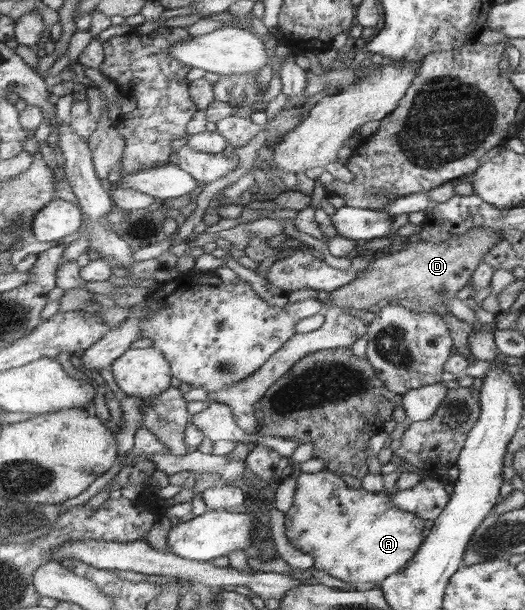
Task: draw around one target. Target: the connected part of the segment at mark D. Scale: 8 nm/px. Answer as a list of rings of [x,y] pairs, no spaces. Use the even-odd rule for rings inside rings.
[[[476,227],[469,233],[460,235],[458,239],[448,239],[448,241],[421,240],[412,243],[392,255],[374,261],[367,273],[359,275],[353,283],[331,292],[329,302],[341,309],[349,307],[369,311],[393,302],[395,298],[408,301],[419,298],[422,308],[445,317],[454,337],[456,351],[466,355],[473,362],[477,359],[470,350],[469,339],[471,339],[473,330],[477,329],[477,325],[467,324],[465,321],[451,316],[447,304],[451,298],[456,297],[461,289],[467,287],[473,273],[482,265],[483,257],[491,249],[495,249],[501,240],[502,237],[496,229]],[[439,296],[445,299],[439,299]]]

